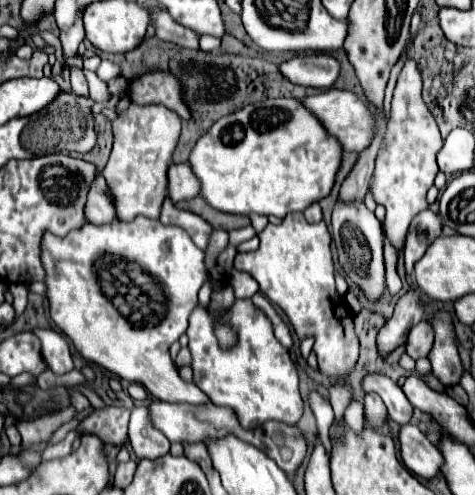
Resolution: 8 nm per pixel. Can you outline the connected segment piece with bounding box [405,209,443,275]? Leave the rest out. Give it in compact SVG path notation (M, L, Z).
M431 209L421 211L413 219L405 241L405 269L409 275L413 275L415 261L423 257L427 245L431 245L431 241L435 241L441 235L441 231L443 231L443 219L439 217L439 213L433 213Z

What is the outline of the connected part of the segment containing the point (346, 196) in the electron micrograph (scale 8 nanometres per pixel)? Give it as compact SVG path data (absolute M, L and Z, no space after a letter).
M377 135L373 139L373 145L369 149L365 149L365 153L359 153L359 159L357 159L353 171L349 173L349 177L341 185L339 199L343 203L365 201L365 195L369 191L369 181L371 181L371 175L373 175L373 165L375 165L375 157L377 157L379 147L381 147L381 135Z

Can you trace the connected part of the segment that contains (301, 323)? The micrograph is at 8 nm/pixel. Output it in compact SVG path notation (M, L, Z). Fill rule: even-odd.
M289 213L281 225L267 225L258 237L259 249L237 253L235 269L249 273L259 283L261 293L285 311L299 339L315 337L317 343L313 351L323 373L347 375L359 357L359 341L353 331L351 313L335 291L327 225L323 221L311 225L305 221L303 213Z

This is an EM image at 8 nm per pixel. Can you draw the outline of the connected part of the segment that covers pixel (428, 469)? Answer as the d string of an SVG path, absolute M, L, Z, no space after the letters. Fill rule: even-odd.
M403 425L399 433L401 459L415 475L423 479L433 479L441 473L443 455L415 425Z

